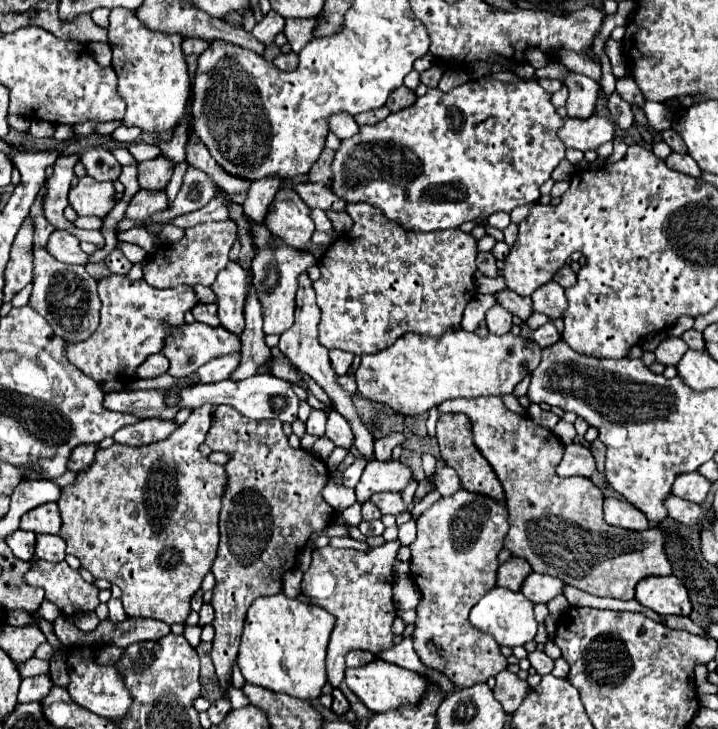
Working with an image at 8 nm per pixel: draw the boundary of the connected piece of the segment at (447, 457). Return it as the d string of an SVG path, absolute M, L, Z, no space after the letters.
M440 414L438 424L436 424L436 438L438 438L440 454L442 454L444 462L458 472L462 488L466 488L470 492L480 492L480 494L492 496L496 500L504 500L504 492L502 492L500 480L494 476L494 470L490 468L488 460L482 456L482 452L478 452L474 440L472 440L472 424L468 422L468 416L462 416L462 414Z

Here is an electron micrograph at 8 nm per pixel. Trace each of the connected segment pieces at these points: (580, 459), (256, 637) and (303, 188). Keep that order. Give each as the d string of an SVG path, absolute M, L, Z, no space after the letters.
M568 444L564 452L564 460L558 466L558 476L592 476L596 472L594 456L590 448L582 444Z
M280 594L256 598L246 614L246 624L240 640L238 666L246 682L284 692L302 700L320 696L326 684L326 646L336 618L322 610L294 598Z
M298 182L296 192L300 198L310 206L310 208L320 208L320 210L334 210L334 212L344 212L346 202L338 198L328 186L322 182Z

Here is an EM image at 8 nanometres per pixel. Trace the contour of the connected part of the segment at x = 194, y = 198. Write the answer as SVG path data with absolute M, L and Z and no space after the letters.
M188 166L186 176L184 176L184 184L180 194L176 196L174 204L168 206L164 212L154 214L146 224L156 224L156 222L168 222L180 214L188 214L194 210L204 208L216 194L216 186L214 180L204 174L202 170L196 170L192 166Z

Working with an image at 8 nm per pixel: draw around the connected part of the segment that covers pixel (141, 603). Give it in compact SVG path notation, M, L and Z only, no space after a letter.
M208 404L192 410L190 418L158 444L138 448L112 444L106 450L98 450L94 464L78 472L76 482L62 490L58 500L64 522L60 538L66 542L66 552L74 554L82 562L82 568L92 572L94 578L104 578L120 586L122 604L128 616L184 624L192 612L190 600L200 588L200 582L203 580L201 589L204 592L215 586L215 577L208 570L218 550L218 512L226 486L226 472L224 466L212 464L198 450L210 428L211 412L212 406Z

